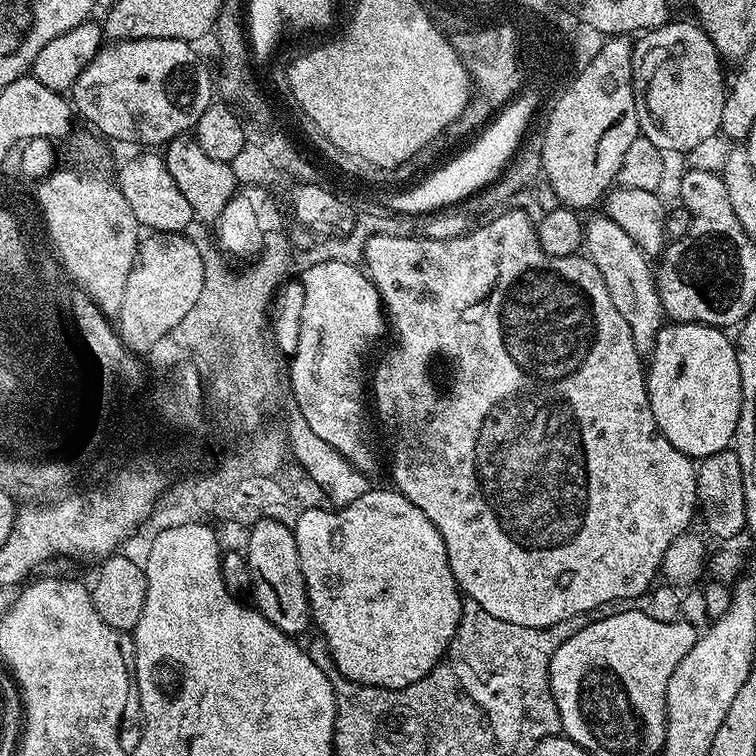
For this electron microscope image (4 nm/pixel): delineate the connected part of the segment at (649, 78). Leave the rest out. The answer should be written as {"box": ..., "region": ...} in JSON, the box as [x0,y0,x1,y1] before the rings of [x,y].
{"box":[632,20,728,154],"region":[[[670,20],[662,27],[652,28],[650,31],[639,35],[633,43],[632,49],[632,88],[635,90],[635,109],[638,112],[641,135],[645,136],[648,141],[653,142],[654,146],[657,146],[665,154],[671,154],[671,152],[688,152],[702,145],[715,135],[717,136],[720,132],[722,106],[725,105],[728,89],[726,76],[724,80],[722,67],[724,67],[724,62],[720,59],[717,48],[711,42],[709,36],[706,35],[703,28],[700,27],[699,23],[695,21],[675,22],[675,20]]]}

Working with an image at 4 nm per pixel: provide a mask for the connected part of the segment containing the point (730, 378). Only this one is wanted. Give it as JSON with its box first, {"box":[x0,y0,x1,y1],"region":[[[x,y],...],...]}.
{"box":[646,322,740,458],"region":[[[675,322],[665,323],[660,333],[656,335],[656,345],[650,353],[650,363],[646,368],[646,379],[648,381],[648,397],[654,414],[654,422],[658,430],[666,439],[673,444],[682,454],[693,458],[703,458],[710,454],[718,454],[725,451],[736,439],[736,427],[738,426],[738,414],[740,413],[740,379],[738,378],[738,358],[736,357],[735,343],[730,339],[727,331],[719,328],[711,328],[709,324],[677,324]]]}

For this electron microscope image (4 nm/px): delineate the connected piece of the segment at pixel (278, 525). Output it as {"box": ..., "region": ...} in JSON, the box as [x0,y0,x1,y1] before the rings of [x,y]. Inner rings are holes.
{"box":[246,517,310,637],"region":[[[266,517],[251,525],[247,532],[246,555],[252,575],[251,603],[257,612],[261,612],[270,623],[278,626],[278,630],[282,630],[287,636],[299,637],[299,632],[310,628],[310,613],[302,578],[302,562],[298,562],[295,531],[274,518]]]}

